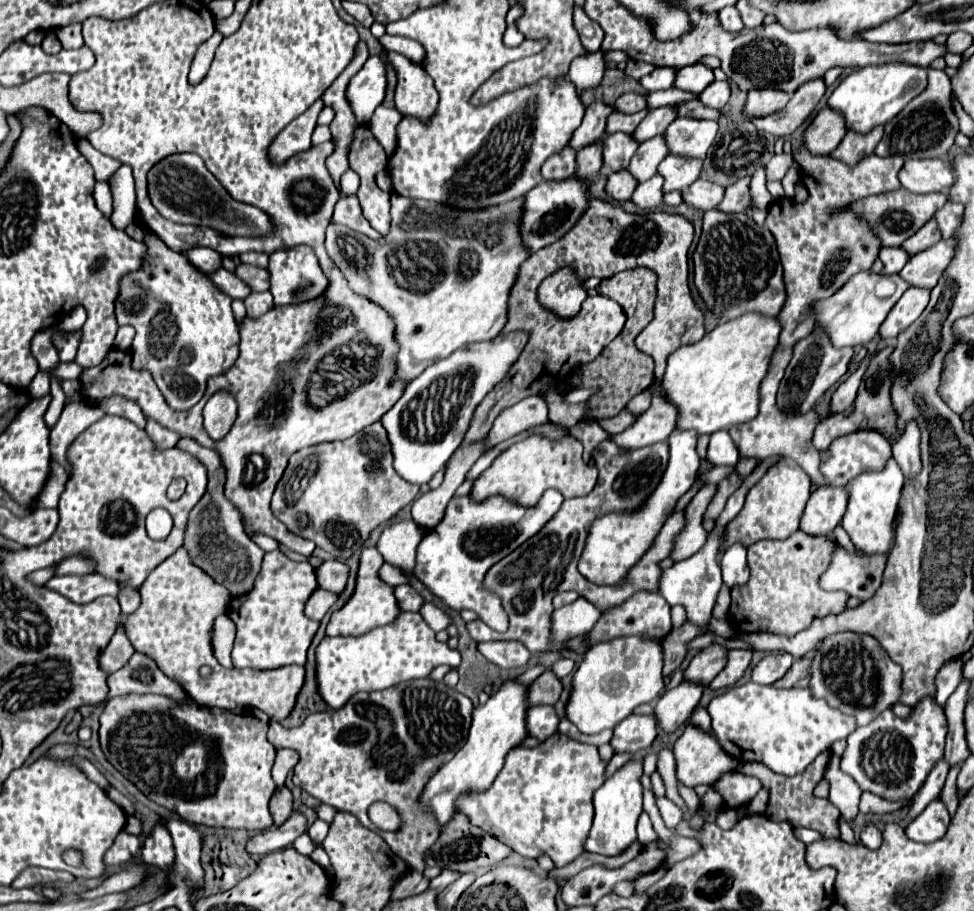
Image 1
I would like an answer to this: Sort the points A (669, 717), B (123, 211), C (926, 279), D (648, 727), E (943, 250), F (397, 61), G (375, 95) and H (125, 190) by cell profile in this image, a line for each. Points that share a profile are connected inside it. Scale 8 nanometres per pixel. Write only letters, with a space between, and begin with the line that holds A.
A
B H
C E
D
F
G

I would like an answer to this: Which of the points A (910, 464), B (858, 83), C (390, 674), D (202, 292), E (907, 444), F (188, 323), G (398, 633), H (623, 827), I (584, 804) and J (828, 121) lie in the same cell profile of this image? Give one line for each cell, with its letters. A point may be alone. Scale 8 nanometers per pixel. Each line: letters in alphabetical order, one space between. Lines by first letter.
A E
B
C G
D F
H
I
J

